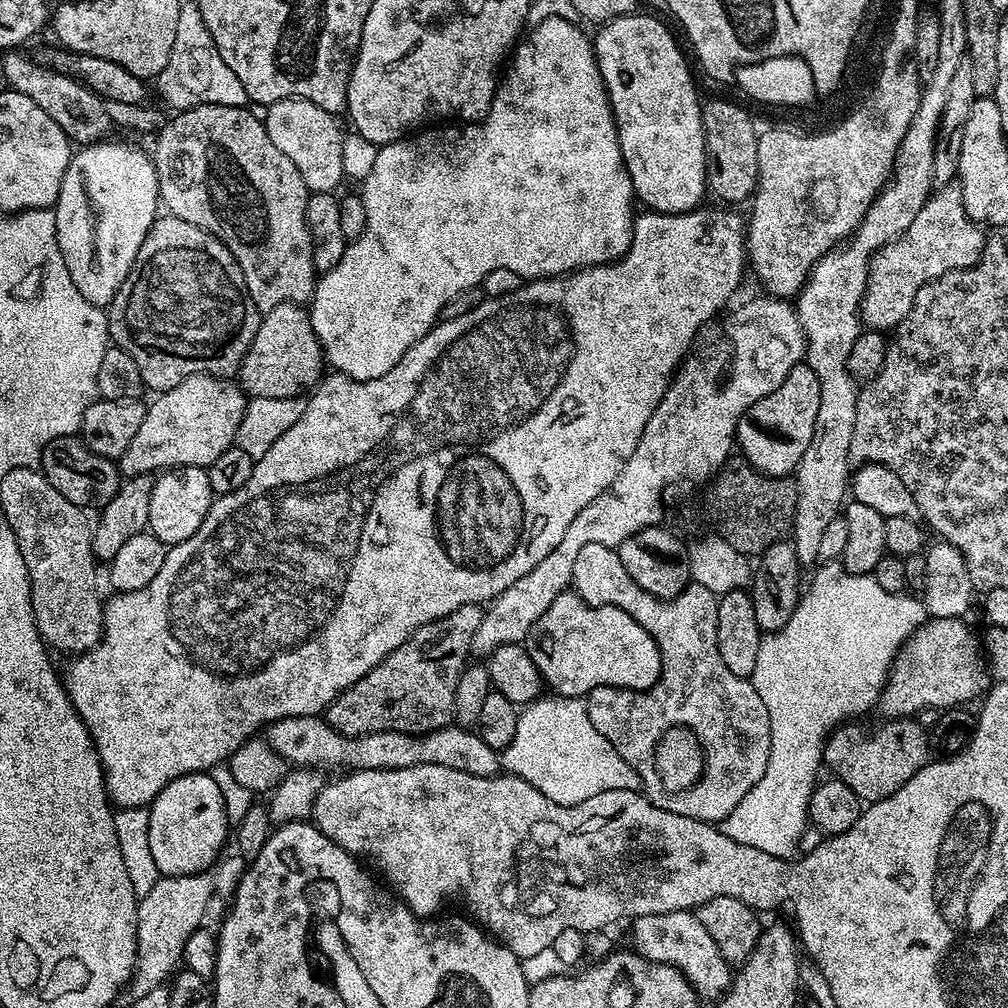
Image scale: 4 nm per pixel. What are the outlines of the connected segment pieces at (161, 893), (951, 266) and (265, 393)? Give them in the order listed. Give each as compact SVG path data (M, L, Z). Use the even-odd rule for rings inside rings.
M199 872L189 876L161 876L160 881L150 890L150 894L139 897L138 927L134 932L134 953L136 969L128 981L122 996L125 1001L137 1000L150 994L154 986L165 983L181 967L183 948L187 939L205 923L204 915L208 912L208 903L212 900L212 880L208 872Z
M960 183L939 185L907 230L872 255L868 263L868 289L860 304L861 321L872 330L896 329L910 314L910 306L914 306L914 298L923 284L950 270L962 270L979 262L986 243L984 232L966 214Z
M279 304L274 306L274 310L261 315L258 334L254 334L254 342L247 354L244 355L244 361L241 362L238 369L238 383L249 397L303 397L309 390L315 389L325 375L325 372L326 361L324 351L321 350L318 338L312 329L311 315L299 304Z

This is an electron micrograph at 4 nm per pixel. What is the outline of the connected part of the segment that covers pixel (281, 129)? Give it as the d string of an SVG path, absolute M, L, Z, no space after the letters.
M279 100L267 105L265 112L268 113L263 113L262 119L264 129L270 134L270 142L274 142L274 146L278 146L278 150L282 150L282 154L286 154L294 166L298 166L298 174L302 174L302 182L306 182L309 193L335 193L344 176L344 132L336 121L339 119L333 113L322 110L322 106L314 106L314 102L309 100Z

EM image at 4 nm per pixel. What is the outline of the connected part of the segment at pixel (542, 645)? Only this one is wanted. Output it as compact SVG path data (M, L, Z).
M567 590L558 594L550 608L530 630L526 647L534 666L538 666L541 681L548 684L557 696L587 697L596 688L610 686L611 688L628 688L632 692L647 692L660 679L662 662L660 651L654 638L626 614L626 610L616 608L613 604L593 606L581 593Z

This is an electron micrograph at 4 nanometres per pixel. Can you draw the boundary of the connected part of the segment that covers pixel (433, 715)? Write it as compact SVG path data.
M463 604L441 620L432 620L419 628L410 639L402 642L402 646L398 646L398 650L378 662L374 670L337 696L326 710L326 723L333 732L357 738L371 732L424 736L427 732L449 727L454 712L446 702L451 701L456 686L450 682L450 676L448 680L448 664L463 665L469 659L474 630L478 630L478 622L483 616L481 605Z

